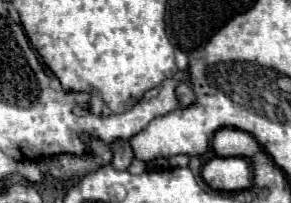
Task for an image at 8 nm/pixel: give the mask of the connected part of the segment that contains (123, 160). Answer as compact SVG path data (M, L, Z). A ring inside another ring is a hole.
M118 140L118 142L112 144L112 150L114 150L112 166L114 166L116 170L126 170L126 168L130 166L132 158L134 158L134 156L132 156L132 148L130 148L130 144L124 142L124 140Z

